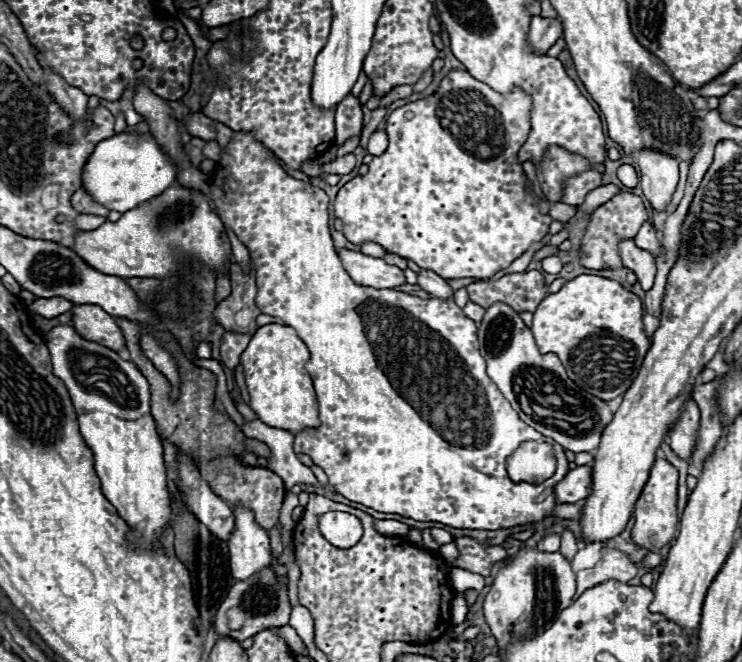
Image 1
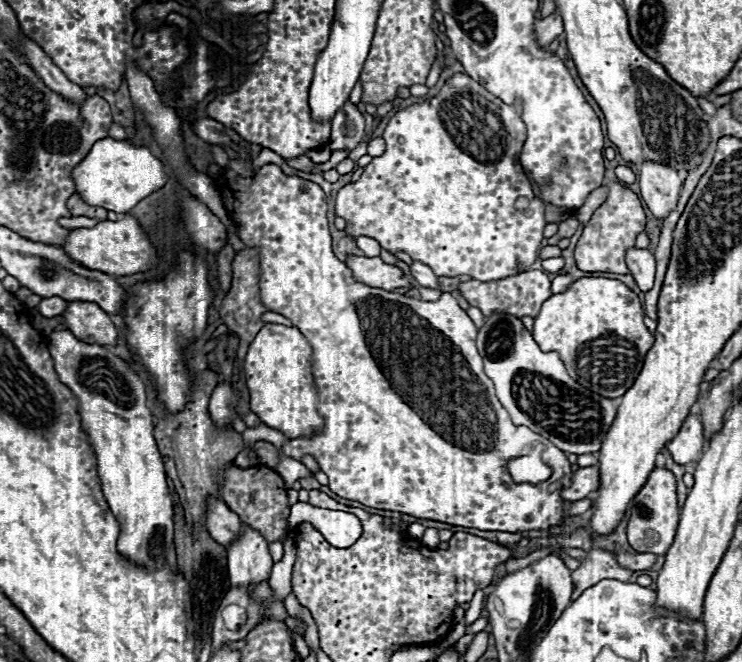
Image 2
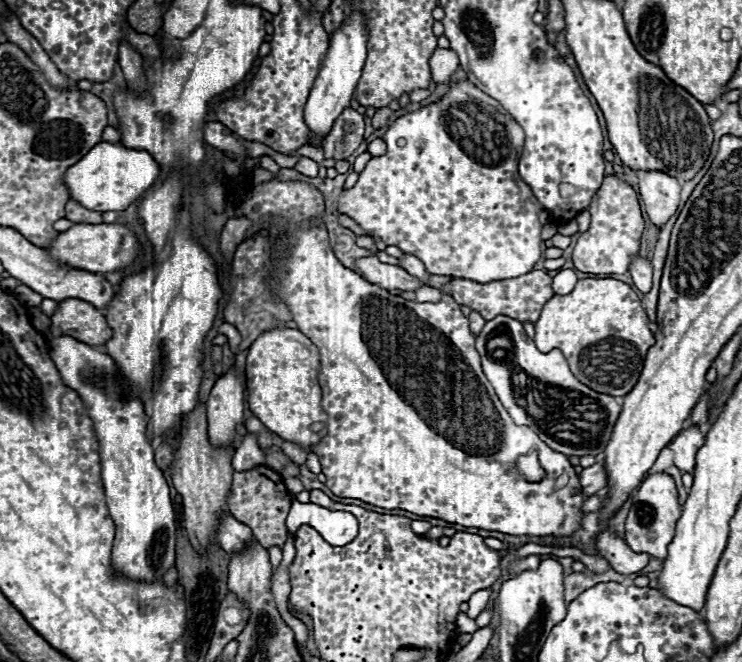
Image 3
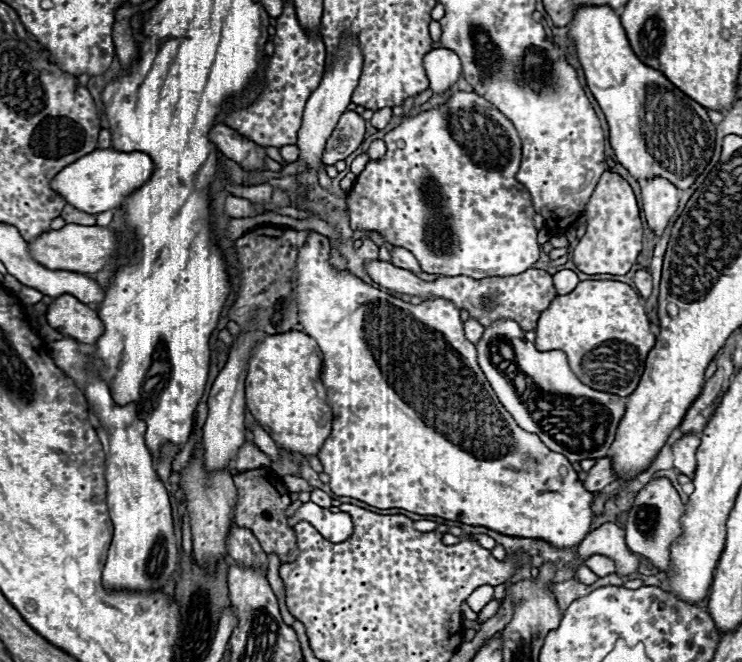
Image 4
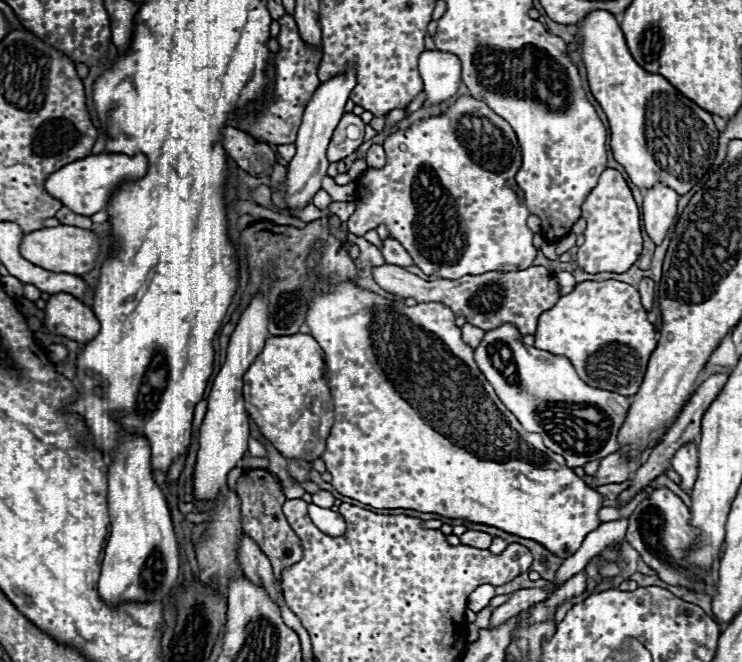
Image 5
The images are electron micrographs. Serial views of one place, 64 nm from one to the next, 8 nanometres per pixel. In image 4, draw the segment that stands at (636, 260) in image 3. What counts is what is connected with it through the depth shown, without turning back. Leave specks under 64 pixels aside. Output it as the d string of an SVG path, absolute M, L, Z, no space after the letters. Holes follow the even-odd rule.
M640 268L634 272L634 284L638 288L638 292L642 294L642 298L648 298L652 292L652 276L646 268Z

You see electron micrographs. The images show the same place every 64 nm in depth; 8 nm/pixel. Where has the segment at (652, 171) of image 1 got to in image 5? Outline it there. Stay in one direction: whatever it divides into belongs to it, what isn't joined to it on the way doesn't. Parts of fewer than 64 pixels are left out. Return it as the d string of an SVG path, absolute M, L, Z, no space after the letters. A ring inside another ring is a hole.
M654 184L652 188L644 190L642 218L644 218L644 228L648 236L654 240L654 244L660 244L668 234L670 226L674 224L676 204L678 204L678 194L664 184Z

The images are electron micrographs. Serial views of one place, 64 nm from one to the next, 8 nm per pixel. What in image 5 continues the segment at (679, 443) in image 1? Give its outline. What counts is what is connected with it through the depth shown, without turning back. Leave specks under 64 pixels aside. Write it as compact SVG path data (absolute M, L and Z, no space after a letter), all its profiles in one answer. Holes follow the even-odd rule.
M688 442L682 448L676 450L672 456L672 468L682 476L682 488L692 488L698 474L698 454L696 454L696 442Z

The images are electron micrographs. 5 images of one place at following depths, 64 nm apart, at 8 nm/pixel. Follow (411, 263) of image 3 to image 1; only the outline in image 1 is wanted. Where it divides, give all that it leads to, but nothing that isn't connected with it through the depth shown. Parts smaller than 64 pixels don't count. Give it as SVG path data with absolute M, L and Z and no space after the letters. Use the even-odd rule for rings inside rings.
M422 270L422 272L418 274L418 284L420 284L426 292L430 292L434 298L450 300L450 298L454 296L454 290L450 288L450 284L448 284L444 278L432 274L430 270L428 270L428 272Z

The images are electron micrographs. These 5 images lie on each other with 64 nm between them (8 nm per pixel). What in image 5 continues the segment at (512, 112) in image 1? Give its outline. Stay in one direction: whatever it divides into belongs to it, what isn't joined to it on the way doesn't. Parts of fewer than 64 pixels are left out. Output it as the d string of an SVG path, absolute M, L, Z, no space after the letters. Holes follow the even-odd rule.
M458 96L456 102L440 116L418 120L406 130L398 130L384 140L386 164L382 168L368 168L356 182L356 210L348 218L348 232L364 236L378 224L390 230L390 238L398 240L414 264L428 276L462 278L480 276L486 272L514 272L532 266L538 250L532 244L534 232L526 220L528 206L520 196L514 180L522 154L514 142L512 126L500 118L486 102L474 96Z

